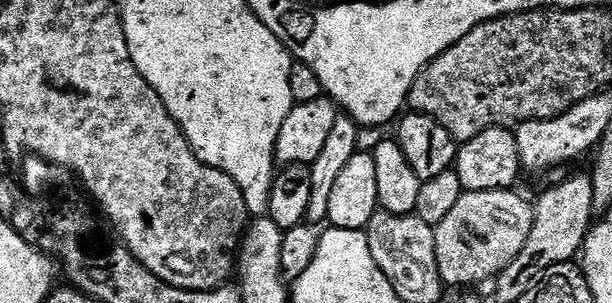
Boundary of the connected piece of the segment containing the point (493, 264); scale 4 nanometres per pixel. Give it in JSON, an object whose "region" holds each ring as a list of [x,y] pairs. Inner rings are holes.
{"region":[[[491,189],[490,191],[466,191],[454,203],[450,215],[442,219],[436,230],[436,262],[438,271],[445,286],[476,285],[487,277],[495,278],[526,247],[526,239],[530,239],[530,227],[534,223],[536,210],[531,200],[519,197],[512,189]]]}

